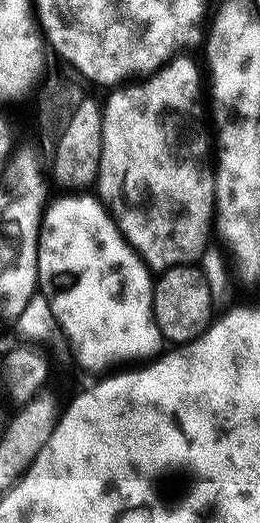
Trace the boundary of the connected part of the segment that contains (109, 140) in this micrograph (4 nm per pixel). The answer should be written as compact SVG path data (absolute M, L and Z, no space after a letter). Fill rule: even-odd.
M174 56L170 58L164 66L160 66L160 68L154 70L152 74L144 75L144 77L142 77L140 80L130 80L116 88L110 89L108 91L109 99L107 99L106 102L103 102L103 109L101 112L101 119L103 120L103 144L101 145L101 159L99 160L99 172L97 173L95 190L96 193L99 195L101 201L104 202L105 209L109 211L109 214L113 218L113 223L119 228L119 232L121 233L121 235L129 241L130 248L135 251L135 253L138 254L143 261L145 261L145 265L148 266L150 271L153 272L170 270L171 268L175 268L176 266L192 266L194 264L200 263L201 255L204 254L207 249L208 243L206 242L209 238L209 230L211 234L211 221L214 219L215 216L215 207L213 205L213 201L215 200L215 180L213 179L215 173L215 162L214 159L211 157L211 130L210 127L207 125L207 106L206 103L205 106L203 103L201 103L201 94L203 98L203 86L201 90L201 74L203 78L203 70L200 65L198 65L199 67L197 67L191 59L181 57L185 56Z

